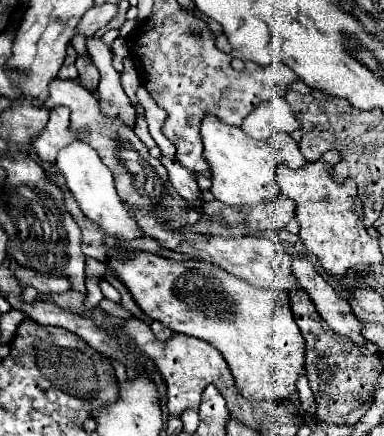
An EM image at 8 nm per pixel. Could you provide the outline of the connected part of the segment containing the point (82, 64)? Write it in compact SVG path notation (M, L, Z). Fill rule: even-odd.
M83 55L83 57L77 57L77 69L79 69L79 81L85 89L91 89L91 93L97 91L97 85L99 85L99 71L95 69L93 61Z

